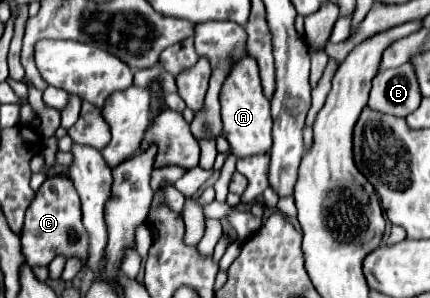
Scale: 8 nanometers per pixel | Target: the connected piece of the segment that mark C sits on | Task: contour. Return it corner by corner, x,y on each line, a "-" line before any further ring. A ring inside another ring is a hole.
47,176
37,190
31,206
27,208
23,230
21,230
21,252
29,266
49,266
55,256
79,258
81,266
89,258
89,236
81,222
81,198
67,176

